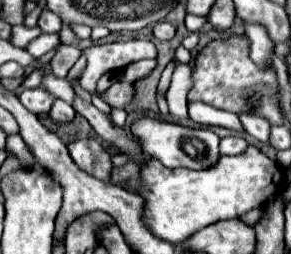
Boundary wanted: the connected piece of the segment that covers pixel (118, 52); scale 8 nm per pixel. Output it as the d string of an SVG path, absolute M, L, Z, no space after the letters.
M133 39L107 45L93 45L85 49L83 55L87 57L87 65L83 71L85 91L93 93L95 83L103 73L121 71L123 67L139 59L155 59L155 45L145 39Z

